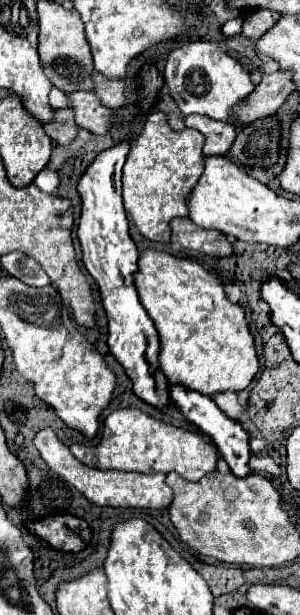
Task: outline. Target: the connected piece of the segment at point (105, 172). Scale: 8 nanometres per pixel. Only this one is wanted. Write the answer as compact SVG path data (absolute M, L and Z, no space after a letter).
M122 142L110 150L98 154L92 166L86 170L82 180L78 182L78 192L82 196L82 214L78 226L78 238L84 252L84 266L90 276L96 280L104 310L108 314L108 346L112 356L122 364L128 378L134 384L134 394L154 406L156 410L164 410L172 406L168 380L158 370L158 332L150 322L144 306L138 300L138 292L134 286L134 270L138 262L136 246L128 234L128 220L122 206L122 166L128 156L128 142Z

